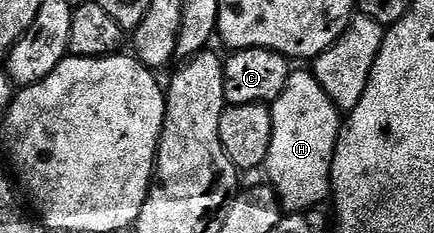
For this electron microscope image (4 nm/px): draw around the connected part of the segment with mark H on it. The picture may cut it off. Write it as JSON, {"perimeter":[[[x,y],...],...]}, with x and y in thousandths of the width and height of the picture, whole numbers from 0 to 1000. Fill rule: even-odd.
{"perimeter":[[[689,296],[673,300],[657,382],[620,472],[629,588],[611,704],[613,781],[643,841],[654,910],[696,914],[733,893],[763,837],[763,712],[786,558],[786,481],[724,318]]]}

